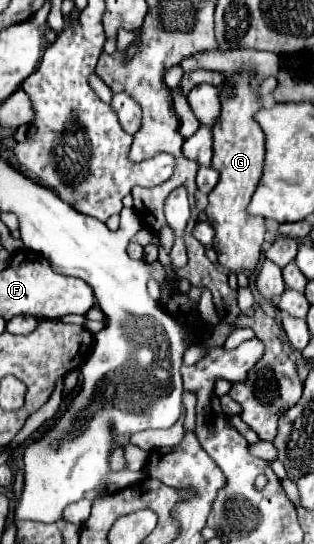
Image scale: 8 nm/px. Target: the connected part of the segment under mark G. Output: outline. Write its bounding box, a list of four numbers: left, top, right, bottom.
[206,68,266,272]

